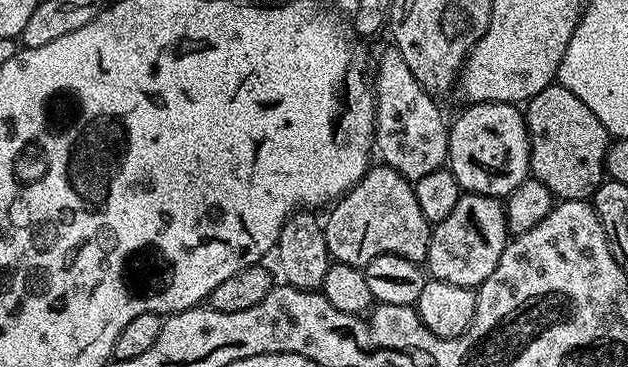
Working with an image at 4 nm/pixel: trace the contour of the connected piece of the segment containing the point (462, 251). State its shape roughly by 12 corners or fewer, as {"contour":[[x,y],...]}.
{"contour":[[460,195],[431,229],[430,279],[478,289],[507,248],[496,197]]}

